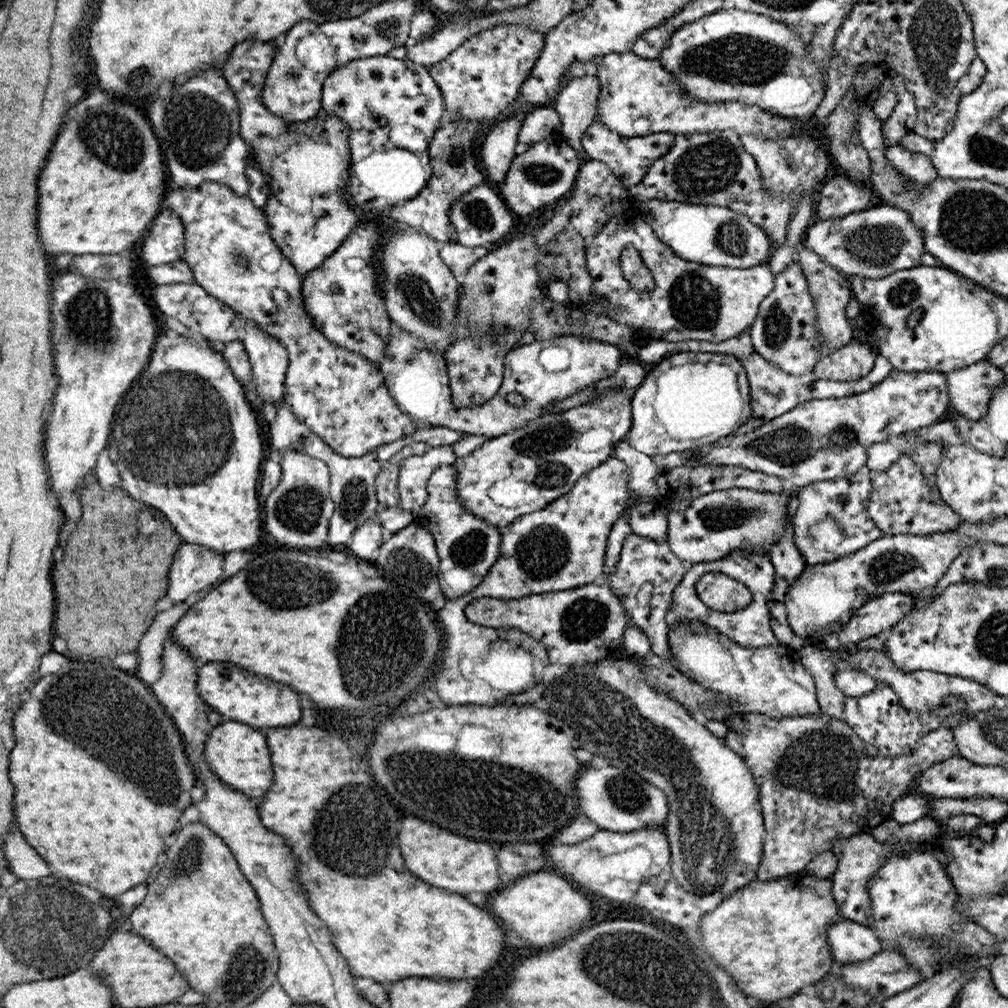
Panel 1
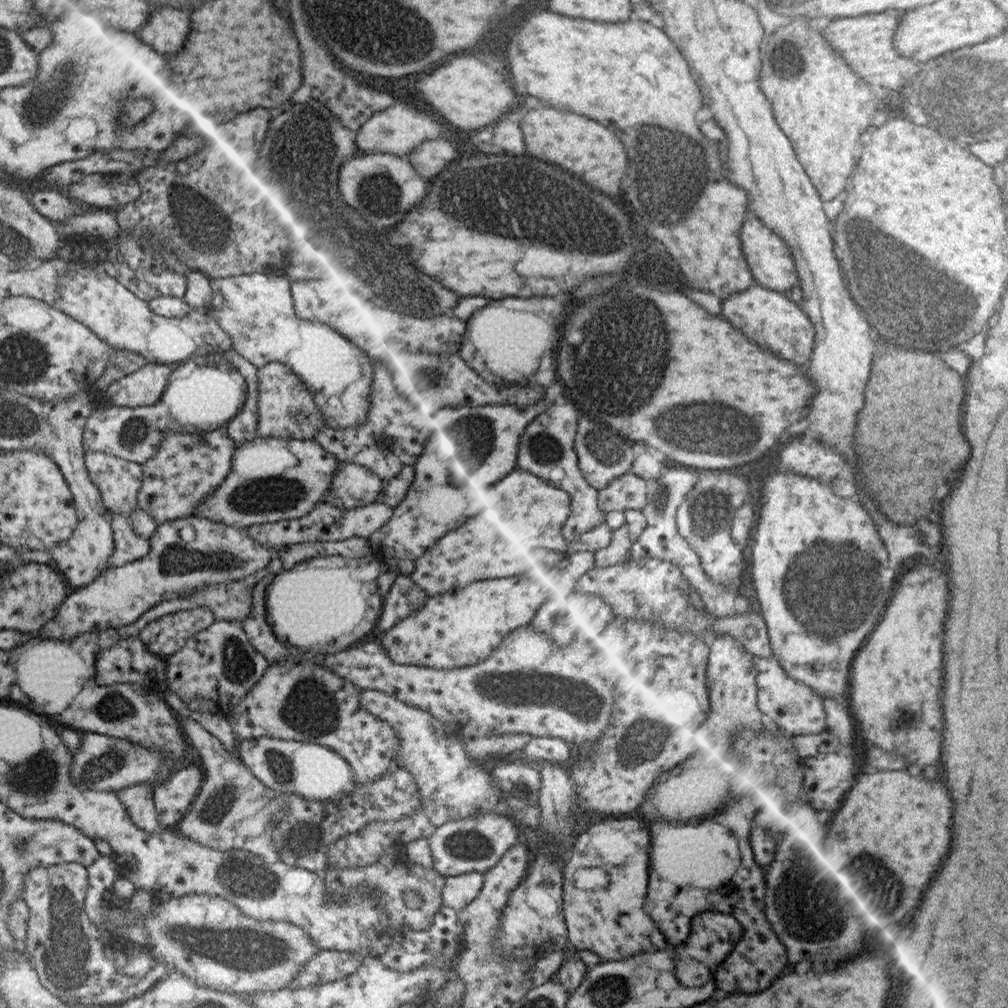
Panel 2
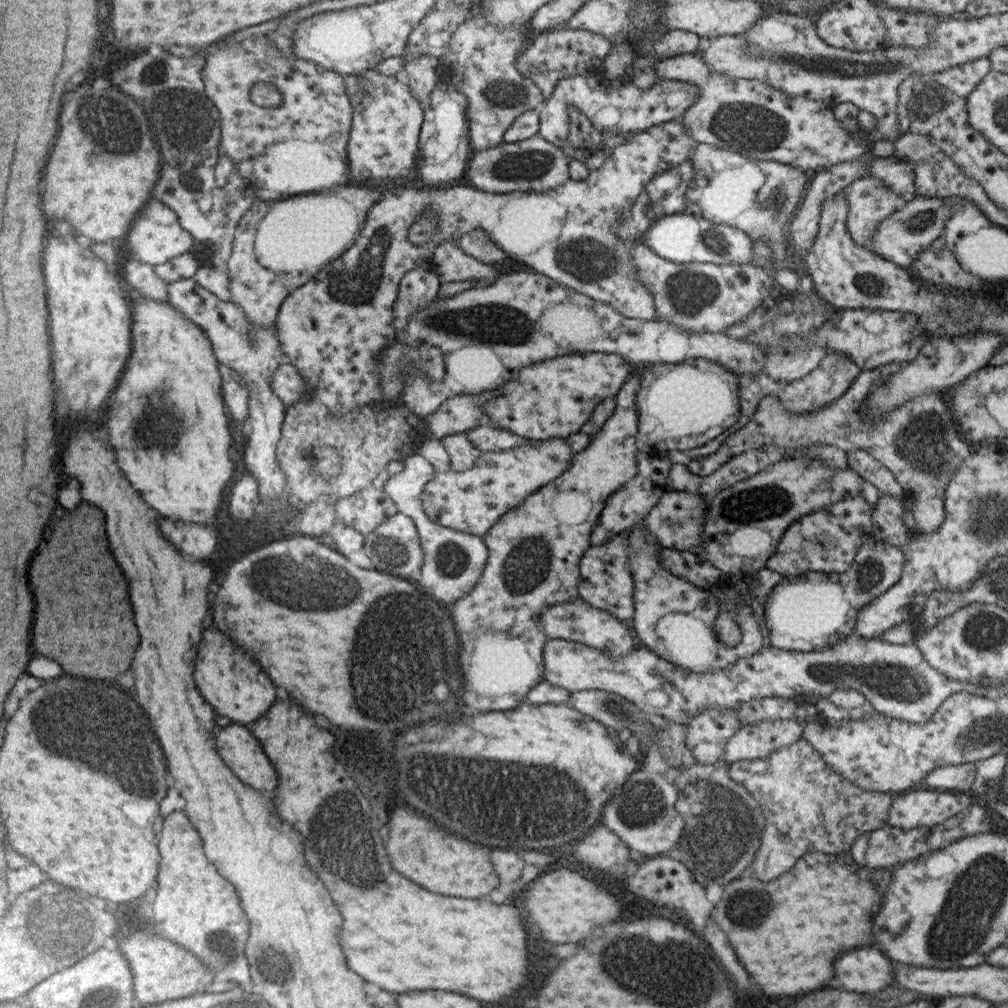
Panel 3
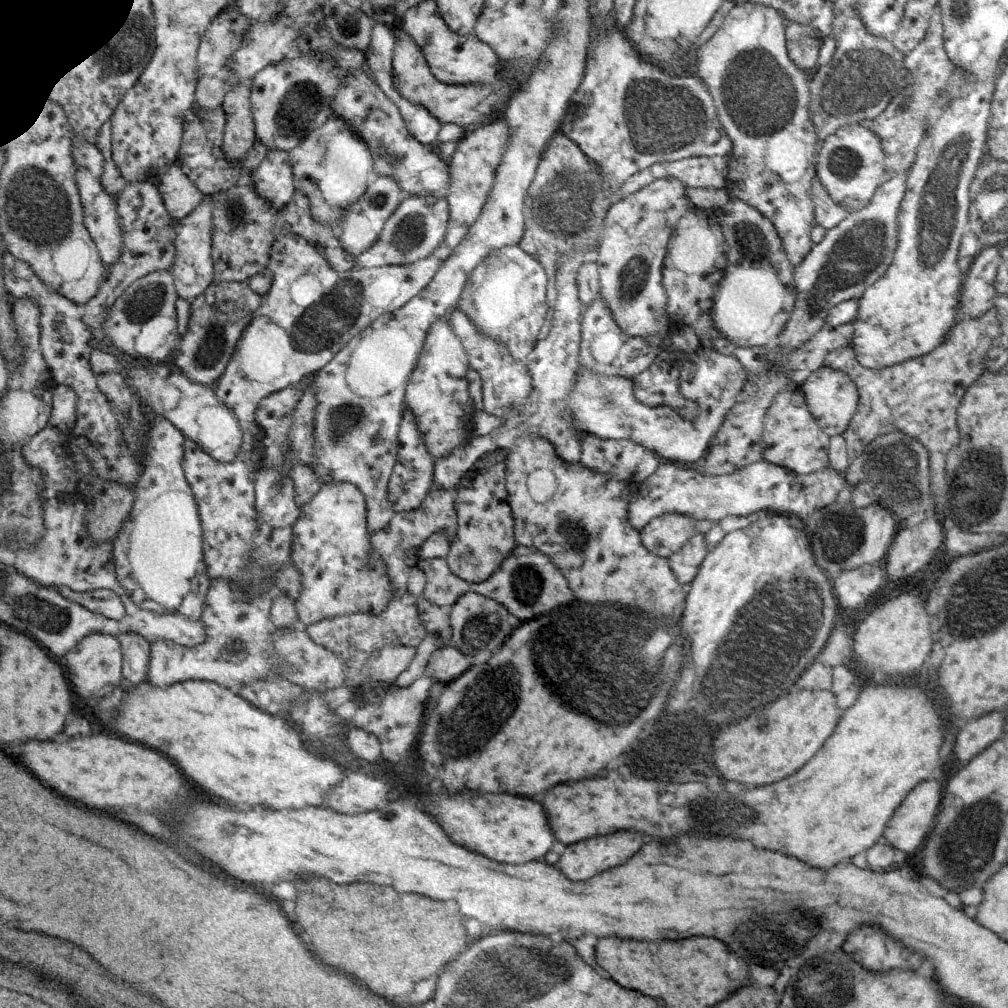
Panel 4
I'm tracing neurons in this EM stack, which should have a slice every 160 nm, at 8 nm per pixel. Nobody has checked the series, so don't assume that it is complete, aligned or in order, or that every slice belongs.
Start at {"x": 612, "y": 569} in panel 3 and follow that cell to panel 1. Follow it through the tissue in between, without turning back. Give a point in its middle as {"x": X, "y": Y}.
{"x": 647, "y": 572}

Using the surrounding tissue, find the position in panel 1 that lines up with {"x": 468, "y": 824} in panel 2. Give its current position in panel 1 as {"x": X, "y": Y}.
{"x": 532, "y": 189}

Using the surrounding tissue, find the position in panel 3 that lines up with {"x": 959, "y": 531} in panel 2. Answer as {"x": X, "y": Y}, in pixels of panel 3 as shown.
{"x": 42, "y": 490}

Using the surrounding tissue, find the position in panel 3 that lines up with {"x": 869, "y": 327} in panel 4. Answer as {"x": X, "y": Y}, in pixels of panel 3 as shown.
{"x": 840, "y": 732}

